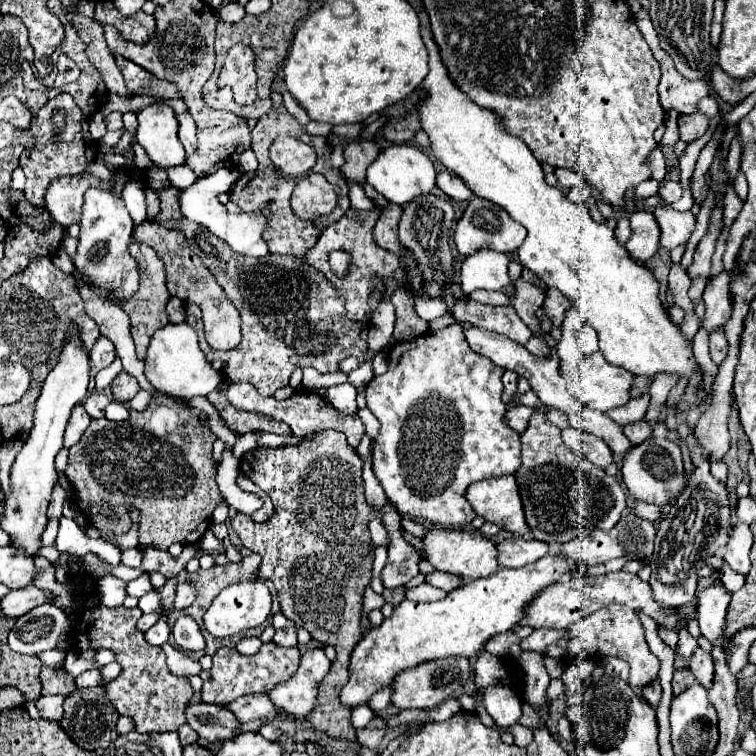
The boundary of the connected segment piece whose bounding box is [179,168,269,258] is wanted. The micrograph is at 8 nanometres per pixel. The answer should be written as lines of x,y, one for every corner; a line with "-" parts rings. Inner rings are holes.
221,168
215,174
205,178
199,178
195,184
179,190
179,208
181,214
185,218
189,218
191,222
197,222
205,228
209,228
215,236
219,236
221,240
225,240
235,252
245,254
245,256
267,256
269,248
265,244
265,240
261,238
266,229
267,222
261,213
246,213
242,212
241,216
233,216
225,210
225,206
219,202
219,194
229,193
233,184
239,178
239,170
229,170
229,168

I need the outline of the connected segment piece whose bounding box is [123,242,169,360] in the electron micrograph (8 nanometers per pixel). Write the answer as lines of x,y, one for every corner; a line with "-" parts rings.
131,242
129,250
139,260
139,266
141,266
141,286
139,286
139,292
131,300
127,300
123,304
123,310
131,318
131,336
133,336
135,346
137,346
137,356
143,360
145,352
147,352
147,346
149,346
149,340
155,334
155,330
167,326
167,322
169,322
167,312
165,312
167,300
169,300
169,292
167,292
165,268
163,268
163,262
157,258
155,250
151,250
145,244
137,244
137,242

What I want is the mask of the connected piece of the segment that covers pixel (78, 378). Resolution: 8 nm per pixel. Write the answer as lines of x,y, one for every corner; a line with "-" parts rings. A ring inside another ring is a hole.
71,336
59,356
57,366
49,372
43,384
35,408
35,426
15,458
15,464
11,468
11,490
5,496
1,528
11,536
11,546
23,548
27,556
35,556
37,550
41,548
41,534
47,526
47,506
51,500
51,490
57,482
55,456
63,448
63,434
71,410
77,404
81,404
87,396
87,384
89,384
89,354
81,346
81,340
77,336

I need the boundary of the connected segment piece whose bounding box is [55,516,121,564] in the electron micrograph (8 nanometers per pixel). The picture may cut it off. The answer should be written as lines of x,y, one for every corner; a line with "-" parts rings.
61,518
61,526
59,526
59,534
57,534
57,548
61,552
69,552
75,556
85,556
85,554
97,554
103,560
107,560
109,564
119,564
121,560
121,550
117,550
113,544
103,542
103,540
95,540
89,538
87,534
83,534
81,528
77,528
77,524
71,518

